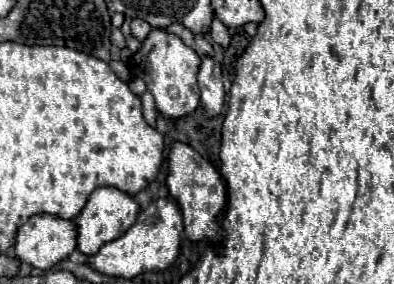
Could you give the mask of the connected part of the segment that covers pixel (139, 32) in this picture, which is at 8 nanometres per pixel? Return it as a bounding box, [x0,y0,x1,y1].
[130,18,152,40]

